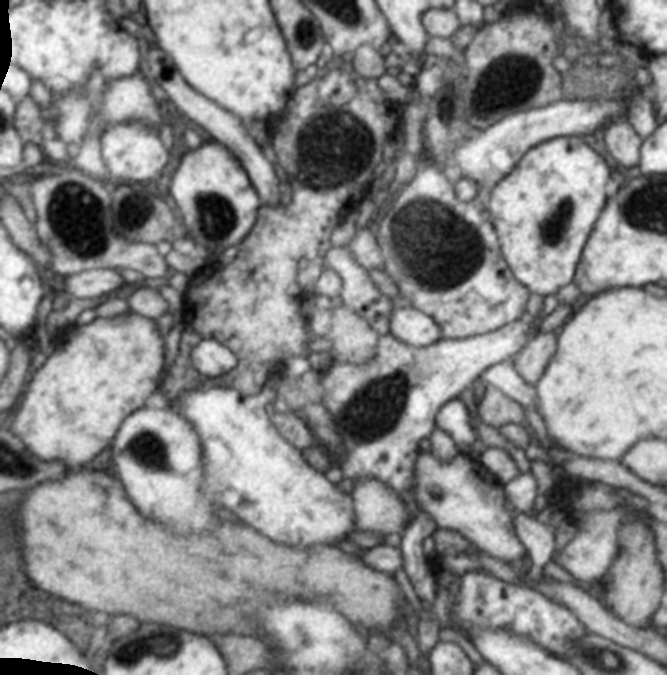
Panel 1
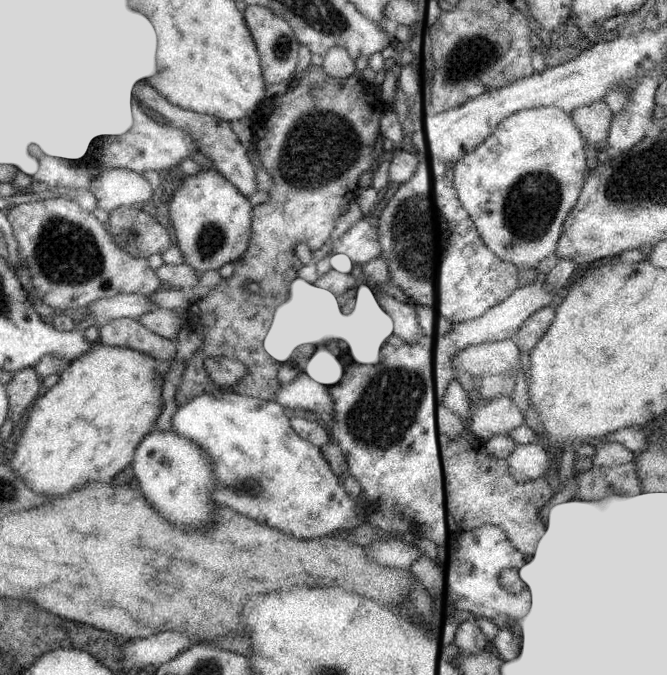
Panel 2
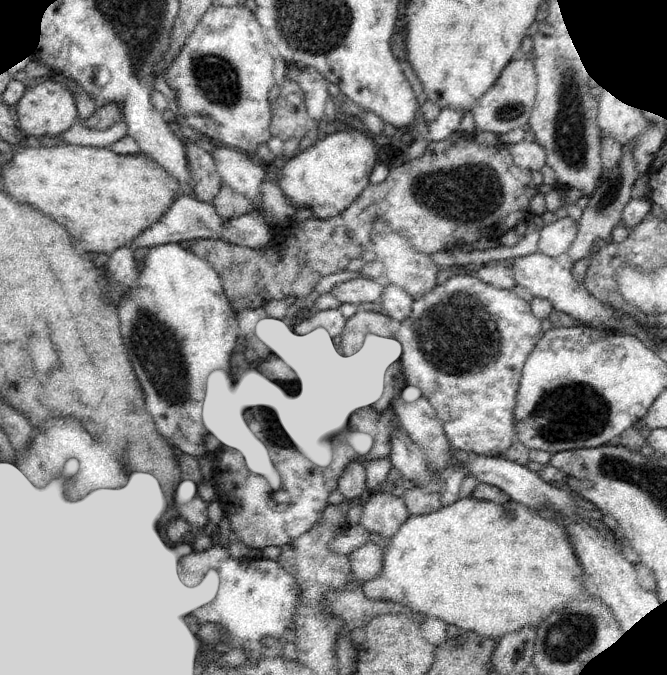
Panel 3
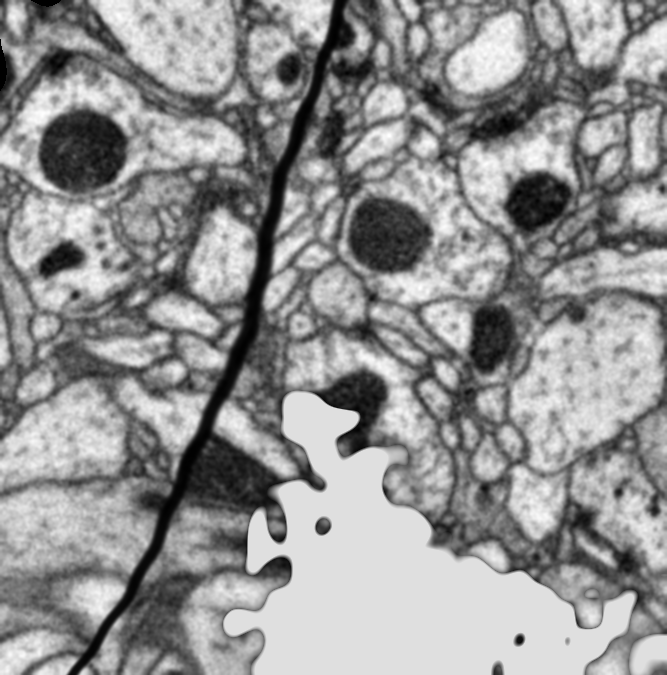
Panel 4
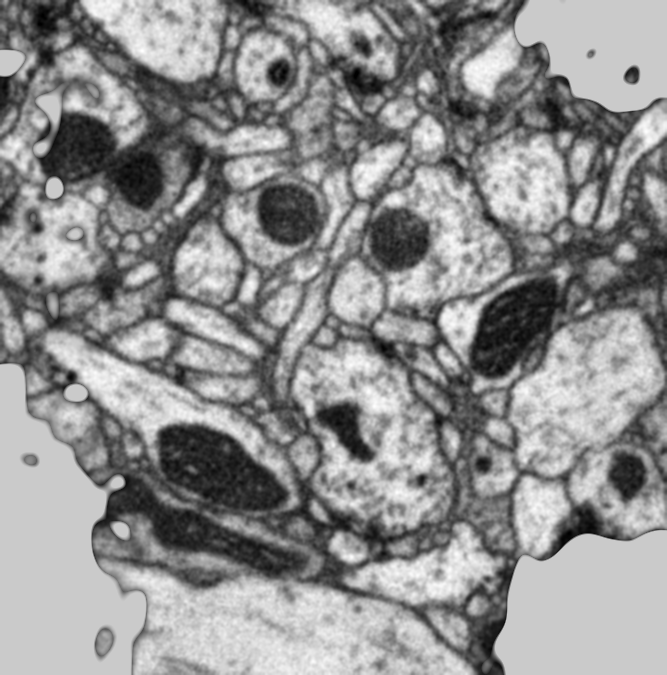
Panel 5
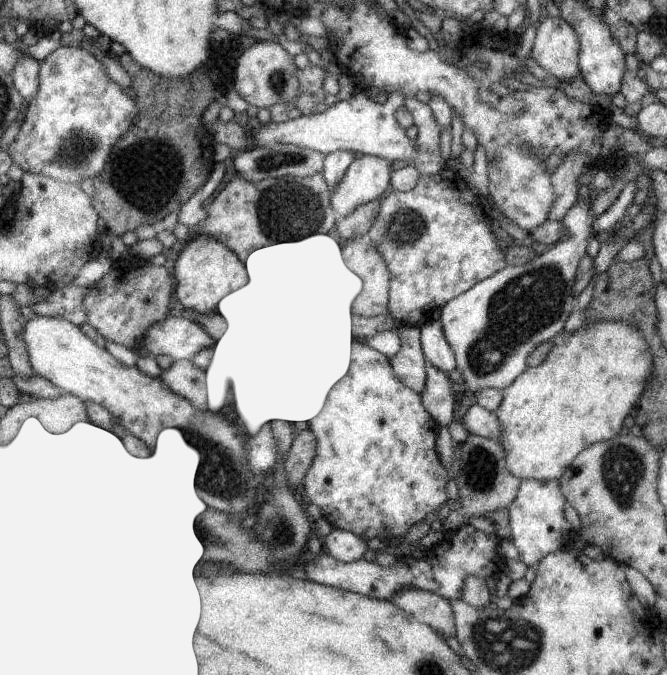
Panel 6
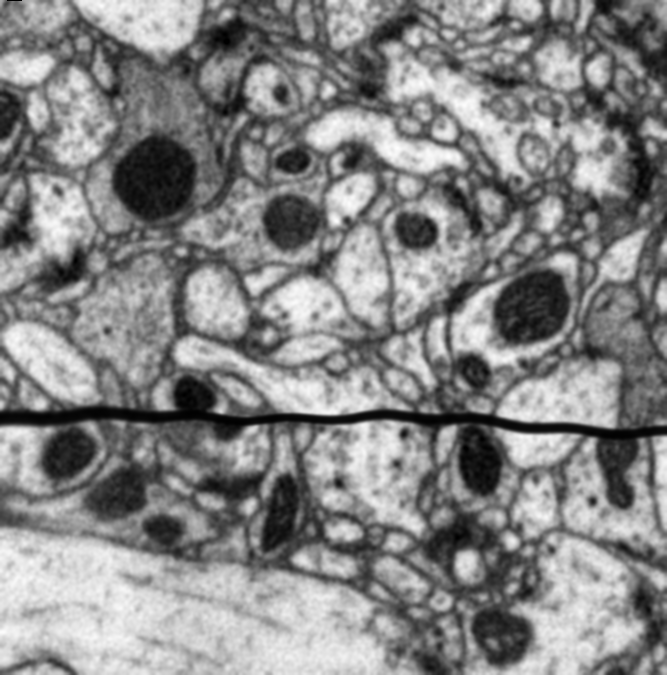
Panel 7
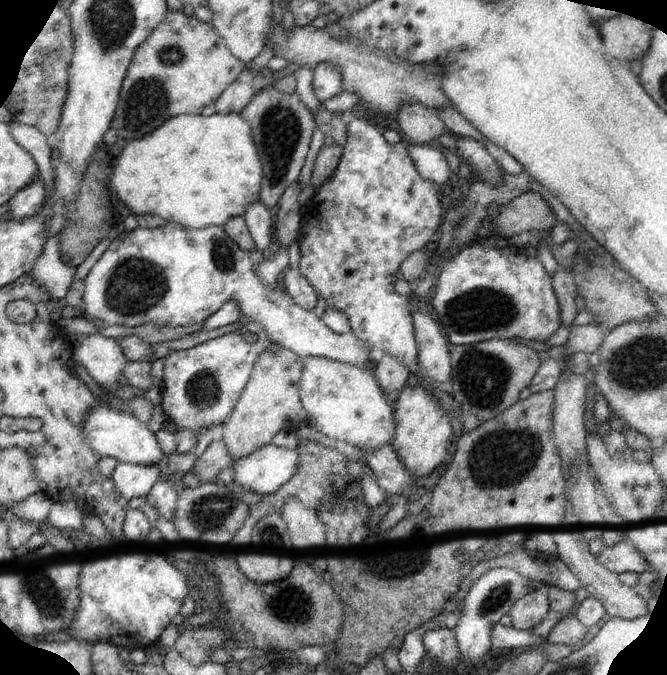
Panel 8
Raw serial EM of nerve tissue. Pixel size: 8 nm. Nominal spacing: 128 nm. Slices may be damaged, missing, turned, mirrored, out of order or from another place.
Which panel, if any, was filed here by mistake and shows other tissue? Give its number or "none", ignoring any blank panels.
none

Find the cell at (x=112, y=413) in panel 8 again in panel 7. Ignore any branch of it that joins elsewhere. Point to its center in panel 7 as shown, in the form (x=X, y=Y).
(x=349, y=126)

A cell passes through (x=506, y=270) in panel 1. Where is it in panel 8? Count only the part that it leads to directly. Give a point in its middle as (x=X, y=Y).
(x=201, y=386)

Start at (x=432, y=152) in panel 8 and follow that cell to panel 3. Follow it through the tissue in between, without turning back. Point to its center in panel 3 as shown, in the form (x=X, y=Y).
(x=192, y=509)

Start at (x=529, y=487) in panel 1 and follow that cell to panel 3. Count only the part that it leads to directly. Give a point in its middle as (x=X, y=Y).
(x=365, y=561)

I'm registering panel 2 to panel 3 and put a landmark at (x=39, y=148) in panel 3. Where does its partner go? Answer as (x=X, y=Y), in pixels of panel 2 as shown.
(x=2, y=441)

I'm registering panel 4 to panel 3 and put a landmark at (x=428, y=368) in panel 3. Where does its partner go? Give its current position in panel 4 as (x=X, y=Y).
(x=403, y=279)

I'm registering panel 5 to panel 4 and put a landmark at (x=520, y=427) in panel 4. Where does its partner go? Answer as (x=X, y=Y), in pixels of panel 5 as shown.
(x=526, y=430)

